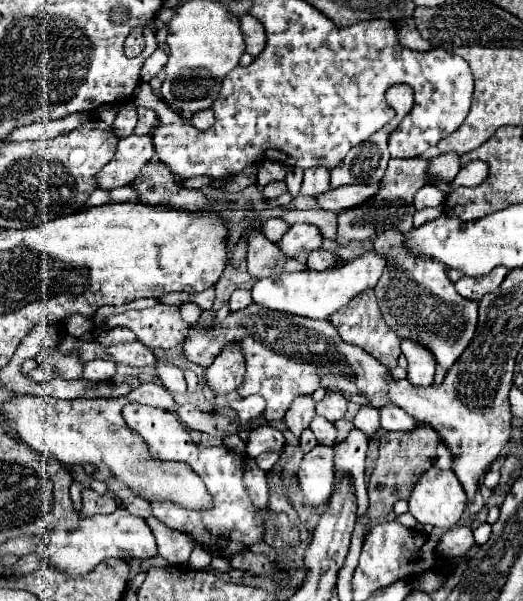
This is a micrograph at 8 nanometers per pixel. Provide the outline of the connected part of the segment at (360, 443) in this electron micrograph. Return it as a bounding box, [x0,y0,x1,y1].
[334,429,369,515]

